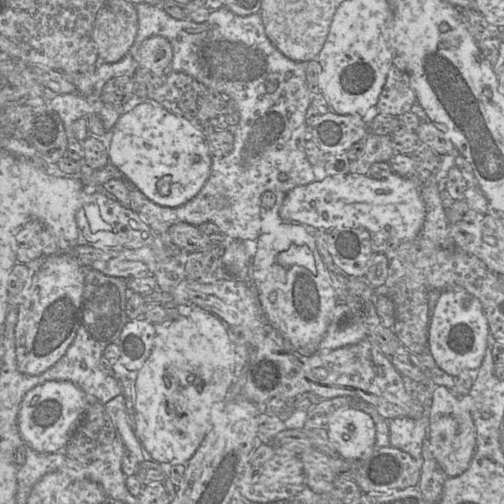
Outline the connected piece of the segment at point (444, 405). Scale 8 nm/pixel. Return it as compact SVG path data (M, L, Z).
M436 386L432 395L428 439L433 456L446 477L459 476L467 470L475 451L475 425L461 399L444 386Z

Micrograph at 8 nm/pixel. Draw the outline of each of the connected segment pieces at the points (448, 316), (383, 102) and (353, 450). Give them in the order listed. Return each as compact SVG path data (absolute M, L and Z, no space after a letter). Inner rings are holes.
M443 290L435 305L428 329L428 352L437 366L457 377L461 372L479 369L488 344L489 326L480 301L465 290Z
M393 62L376 107L379 112L399 116L411 110L416 102L416 94L410 85L407 72Z
M356 408L338 409L326 428L330 442L345 460L367 459L376 447L374 421Z

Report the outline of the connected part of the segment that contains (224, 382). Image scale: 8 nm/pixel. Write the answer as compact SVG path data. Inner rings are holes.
M192 309L187 315L175 319L162 333L156 334L152 352L142 368L137 372L133 387L133 430L152 461L160 464L178 465L187 463L191 459L225 407L224 399L233 380L234 367L234 339L229 328L220 318L203 309Z

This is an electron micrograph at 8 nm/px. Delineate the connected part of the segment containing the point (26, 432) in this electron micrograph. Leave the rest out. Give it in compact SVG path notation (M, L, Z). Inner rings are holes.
M46 381L26 393L19 408L17 424L23 441L37 452L62 450L80 424L88 396L70 381Z

